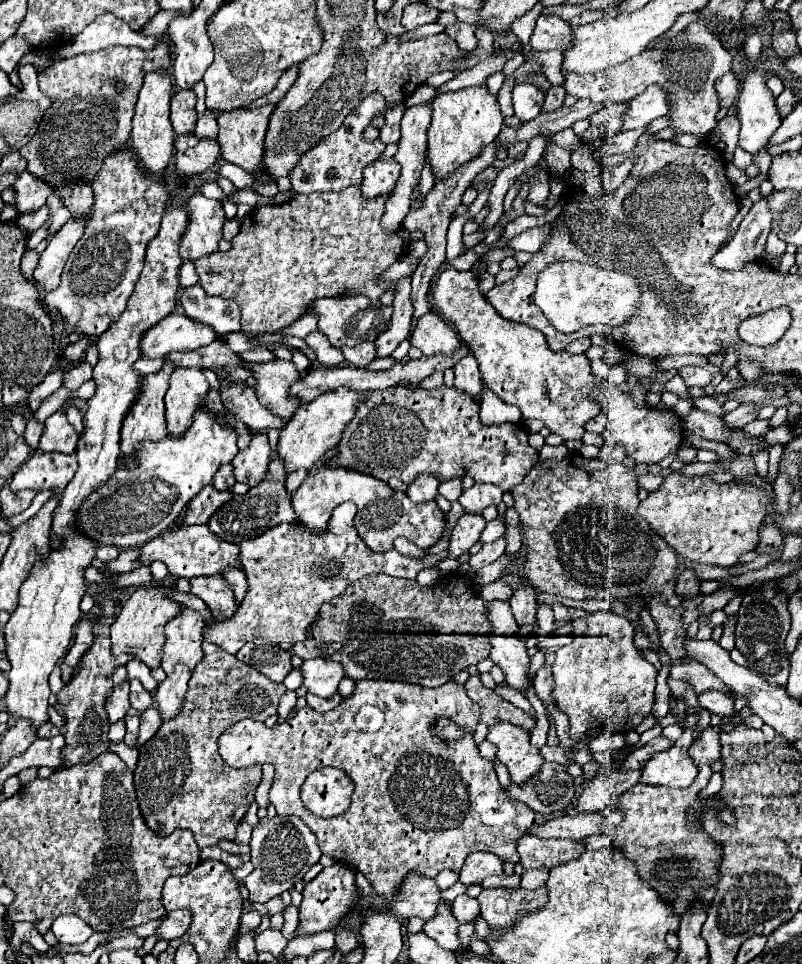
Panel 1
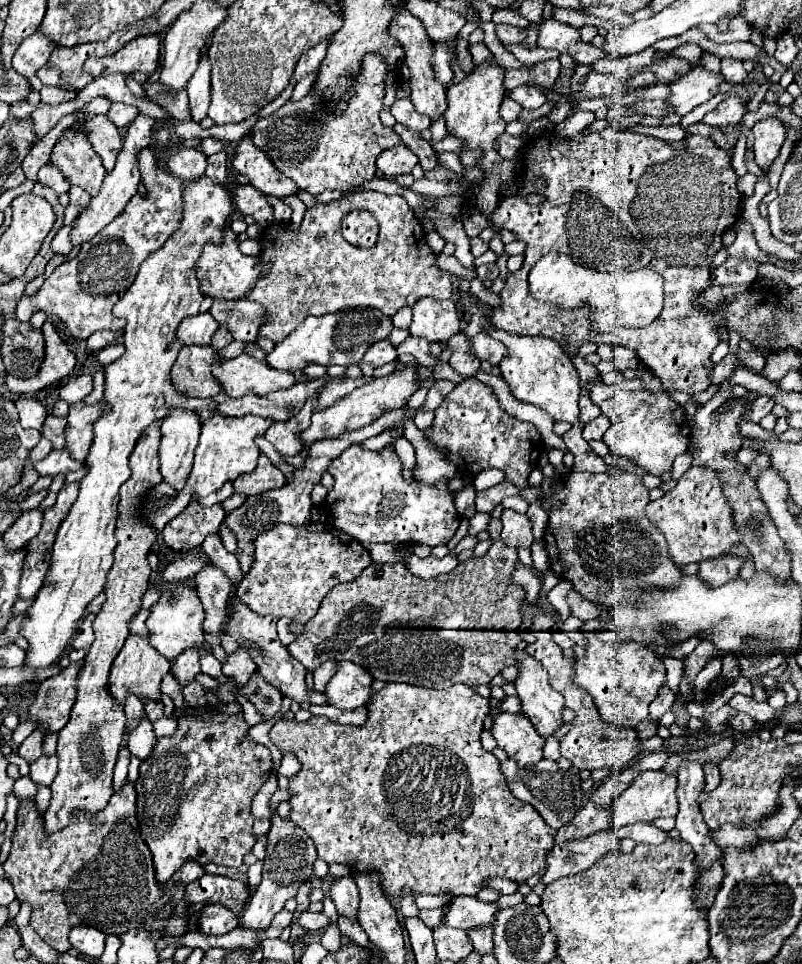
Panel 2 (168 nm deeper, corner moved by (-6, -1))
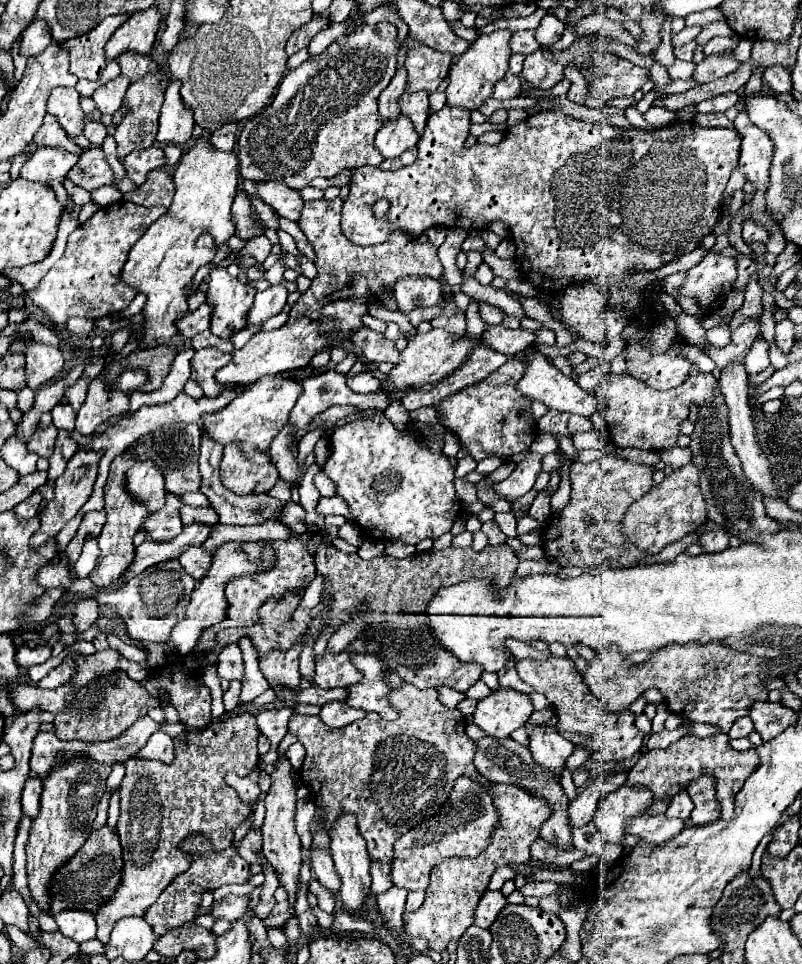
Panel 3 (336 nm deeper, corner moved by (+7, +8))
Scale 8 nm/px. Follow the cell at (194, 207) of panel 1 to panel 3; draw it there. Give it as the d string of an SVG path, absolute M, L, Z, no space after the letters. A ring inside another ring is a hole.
M214 268L206 286L206 304L214 308L210 332L220 338L230 338L236 330L246 326L242 316L252 306L256 288L246 288L246 284L230 276L226 268Z

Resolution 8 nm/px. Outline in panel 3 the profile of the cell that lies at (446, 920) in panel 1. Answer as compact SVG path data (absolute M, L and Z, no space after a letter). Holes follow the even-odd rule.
M408 892L408 898L406 898L406 912L416 912L424 902L424 892Z

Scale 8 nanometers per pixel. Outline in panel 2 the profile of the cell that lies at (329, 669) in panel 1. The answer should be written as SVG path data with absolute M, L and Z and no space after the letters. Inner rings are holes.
M341 661L339 671L327 683L325 695L333 705L353 711L357 707L369 705L371 685L373 685L373 677L365 667L353 661Z

